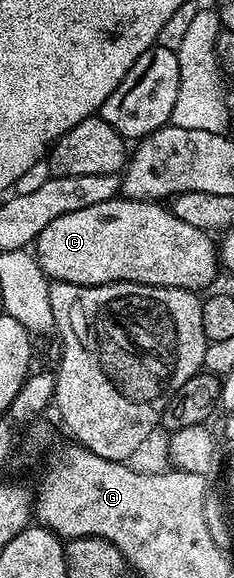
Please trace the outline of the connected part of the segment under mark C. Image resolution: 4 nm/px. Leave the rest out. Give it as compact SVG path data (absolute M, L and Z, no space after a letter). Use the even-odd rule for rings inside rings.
M123 195L106 203L94 203L94 207L82 207L82 211L58 215L36 237L34 256L52 281L79 285L129 281L201 291L209 288L207 285L215 279L218 270L218 245L209 234L190 227L190 223L182 223L163 204L131 201Z

